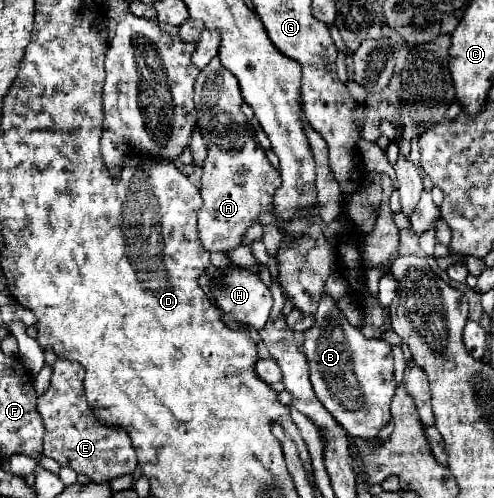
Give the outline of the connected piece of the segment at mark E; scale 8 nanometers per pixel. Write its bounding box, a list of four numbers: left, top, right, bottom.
[37,358,137,482]

